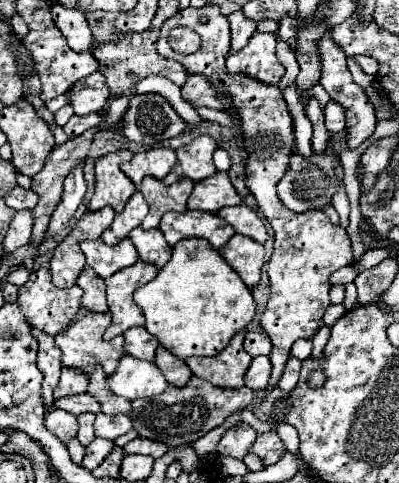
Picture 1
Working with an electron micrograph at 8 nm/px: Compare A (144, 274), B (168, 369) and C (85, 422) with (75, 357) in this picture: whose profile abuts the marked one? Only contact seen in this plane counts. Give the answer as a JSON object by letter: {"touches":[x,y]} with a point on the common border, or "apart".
{"A":{"touches":[108,327]},"B":"apart","C":"apart"}

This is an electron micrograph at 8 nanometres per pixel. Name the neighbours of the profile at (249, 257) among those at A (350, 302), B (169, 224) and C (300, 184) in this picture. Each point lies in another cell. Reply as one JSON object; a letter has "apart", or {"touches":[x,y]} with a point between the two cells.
{"A":"apart","B":{"touches":[226,242]},"C":"apart"}

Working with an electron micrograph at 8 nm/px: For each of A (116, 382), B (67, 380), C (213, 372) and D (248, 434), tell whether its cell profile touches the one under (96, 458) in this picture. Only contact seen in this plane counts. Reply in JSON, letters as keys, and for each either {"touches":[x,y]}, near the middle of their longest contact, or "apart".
{"A":"apart","B":"apart","C":"apart","D":"apart"}

